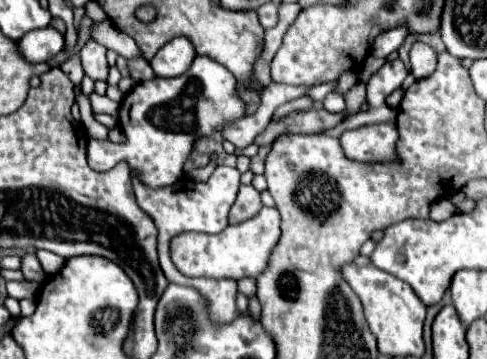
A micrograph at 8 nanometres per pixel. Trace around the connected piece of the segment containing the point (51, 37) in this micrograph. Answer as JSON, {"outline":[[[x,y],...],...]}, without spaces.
{"outline":[[[51,26],[43,28],[43,30],[27,32],[21,40],[17,40],[19,54],[21,54],[29,64],[47,62],[47,60],[53,58],[63,46],[65,46],[63,34],[59,34],[59,32],[57,32],[55,28],[51,28]]]}

